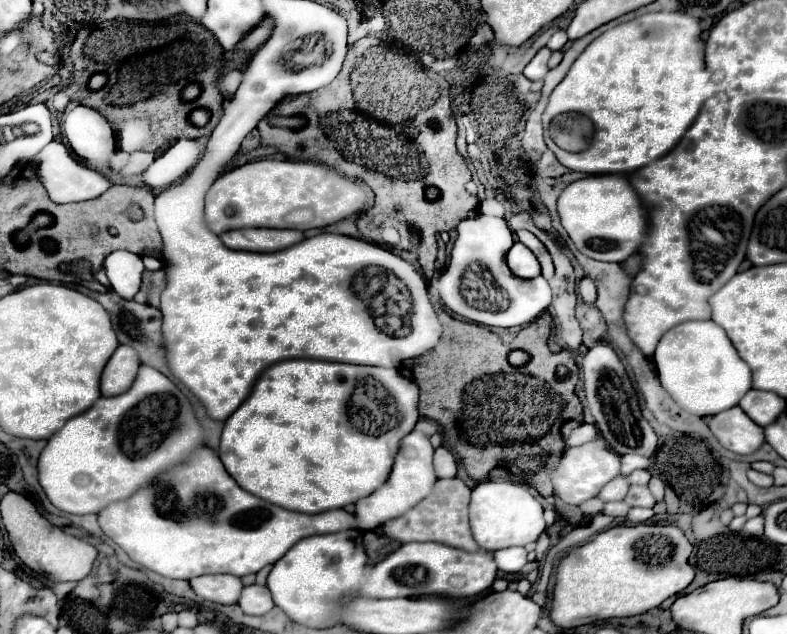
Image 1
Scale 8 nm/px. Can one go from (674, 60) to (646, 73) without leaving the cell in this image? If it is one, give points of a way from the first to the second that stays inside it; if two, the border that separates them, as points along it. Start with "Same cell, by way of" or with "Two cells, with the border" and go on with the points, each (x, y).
Same cell, by way of (660, 68)

